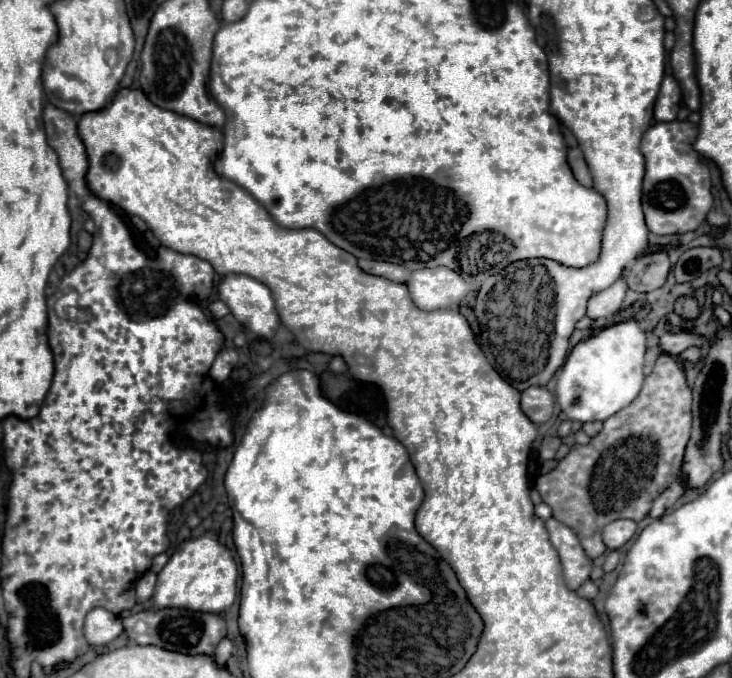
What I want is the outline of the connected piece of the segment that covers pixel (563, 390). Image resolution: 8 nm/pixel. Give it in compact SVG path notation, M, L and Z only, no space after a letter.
M628 319L628 321L620 321L614 323L610 327L600 329L598 333L582 339L580 343L574 345L572 353L568 355L564 367L558 371L558 385L556 385L556 401L562 409L562 413L566 413L568 419L572 421L604 421L610 415L614 415L616 411L624 409L628 403L632 403L632 399L636 399L642 381L644 381L644 353L646 353L646 333L640 327L638 321Z

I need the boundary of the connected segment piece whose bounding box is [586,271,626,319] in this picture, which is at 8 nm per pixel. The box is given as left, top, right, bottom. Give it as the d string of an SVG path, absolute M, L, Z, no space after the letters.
M622 271L622 275L618 277L618 281L612 287L594 293L588 299L586 317L590 317L590 319L612 319L622 307L624 293L626 293L626 271Z

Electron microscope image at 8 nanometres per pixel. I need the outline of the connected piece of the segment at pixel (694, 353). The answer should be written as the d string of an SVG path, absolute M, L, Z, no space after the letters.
M688 347L678 355L678 361L690 363L690 365L696 365L698 359L700 359L700 347Z

